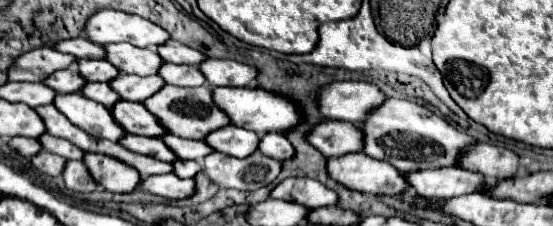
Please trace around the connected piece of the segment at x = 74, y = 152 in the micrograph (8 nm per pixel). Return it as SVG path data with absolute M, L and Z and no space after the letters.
M48 133L44 137L40 137L40 143L44 145L44 149L48 149L50 153L56 153L64 159L84 159L84 155L86 155L80 147L72 145L70 141L64 141L60 137L52 137Z

